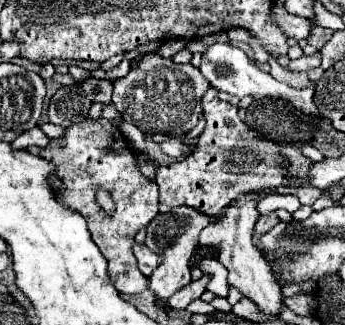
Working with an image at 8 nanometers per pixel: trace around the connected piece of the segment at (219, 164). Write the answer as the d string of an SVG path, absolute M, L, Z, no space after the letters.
M209 88L205 92L203 112L207 126L199 136L199 148L181 162L157 168L155 182L159 184L159 212L169 212L175 206L187 204L209 216L221 216L237 194L271 192L283 184L283 164L277 146L273 142L269 144L269 140L243 124L237 110L239 108L233 108L229 102L219 98L217 88Z

